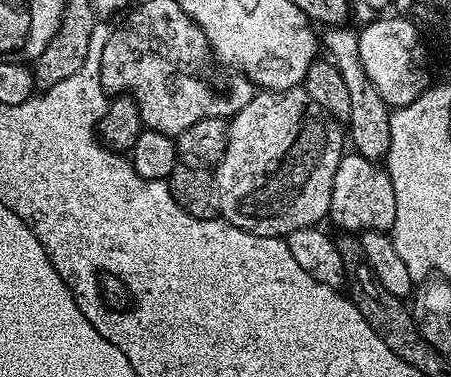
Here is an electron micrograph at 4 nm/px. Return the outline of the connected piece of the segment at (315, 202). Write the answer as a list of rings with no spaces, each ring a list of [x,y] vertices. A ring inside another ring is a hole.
[[[305,87],[289,88],[286,92],[255,91],[252,102],[229,117],[228,123],[228,146],[224,158],[213,169],[221,219],[257,236],[290,238],[293,232],[302,232],[329,217],[332,178],[336,178],[336,166],[340,166],[344,155],[344,128],[322,109],[316,98],[306,93]]]

